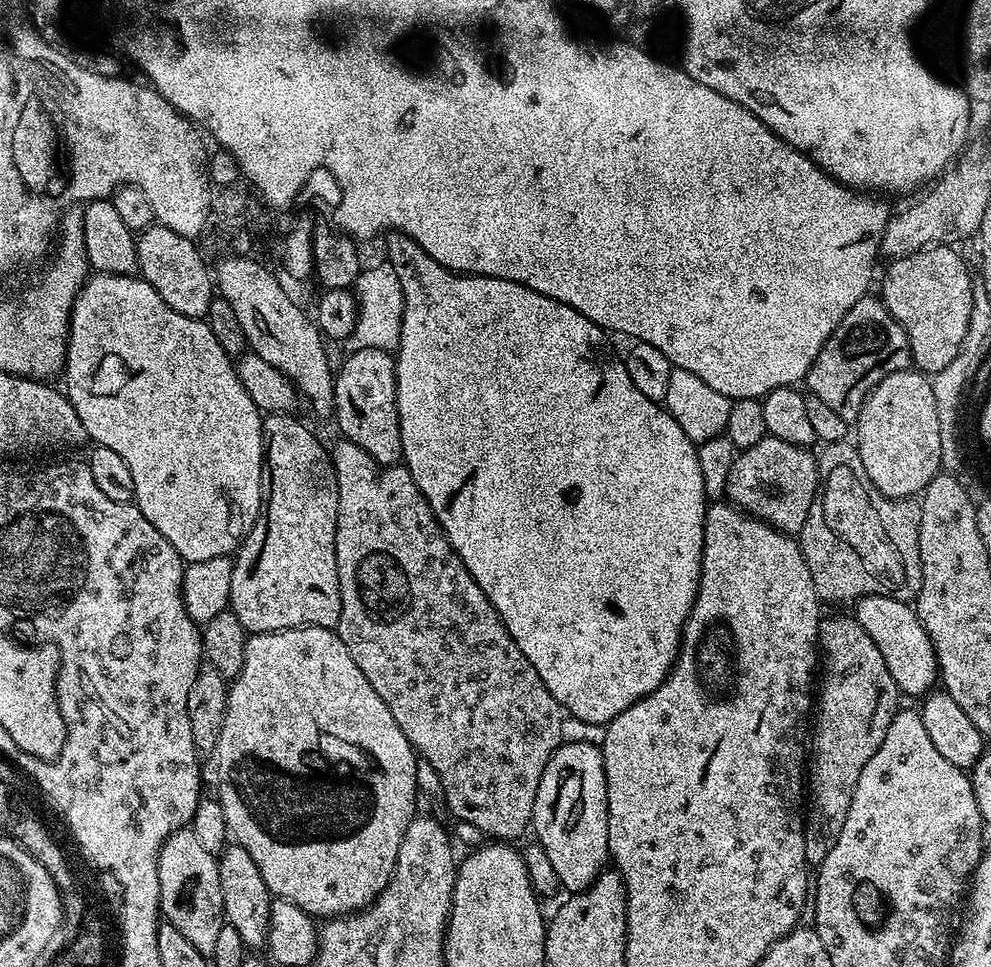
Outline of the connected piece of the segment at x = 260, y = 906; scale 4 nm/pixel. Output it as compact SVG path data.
M229 843L218 856L218 878L222 882L222 906L225 921L238 930L245 949L260 950L267 945L270 930L270 906L273 895L269 892L266 882L262 882L262 874L254 858L241 844Z

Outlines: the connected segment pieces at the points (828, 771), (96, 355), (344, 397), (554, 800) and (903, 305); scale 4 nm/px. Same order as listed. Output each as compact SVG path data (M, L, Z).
M825 615L821 619L818 652L822 657L824 681L821 684L819 681L818 684L818 707L814 712L816 729L813 732L811 729L810 732L810 767L806 772L804 821L806 858L812 866L819 866L826 854L834 850L834 842L838 842L838 834L842 834L842 826L846 823L846 814L850 814L850 802L854 802L854 790L858 786L862 766L866 766L866 762L874 758L878 746L882 746L882 738L886 738L886 730L901 707L900 700L902 701L900 689L894 678L890 678L890 670L886 670L882 650L874 646L874 638L870 638L870 634L866 634L866 630L862 630L860 623L851 615Z
M97 272L89 275L81 286L76 301L72 307L72 319L68 322L68 354L62 369L62 377L68 383L66 395L74 406L78 418L82 418L85 437L93 445L109 448L122 454L122 462L130 466L130 474L134 477L135 505L174 546L174 550L181 560L188 564L206 562L206 558L232 556L244 543L248 531L255 526L262 511L262 489L260 483L264 477L264 439L262 438L262 413L254 406L250 394L246 394L246 386L236 373L233 357L220 345L218 338L214 338L214 330L210 330L207 319L195 320L186 314L178 314L178 310L170 310L166 302L139 275L120 276L117 272Z
M357 348L349 353L334 376L334 421L340 427L339 435L354 442L354 446L362 446L362 450L366 450L374 462L385 466L400 464L404 451L396 401L396 361L393 353L378 348Z
M563 743L543 771L531 827L559 882L575 894L590 887L607 865L609 814L603 751L590 743Z
M952 246L923 248L909 256L898 256L884 272L884 281L880 284L879 299L884 301L890 315L906 330L906 338L912 350L912 364L919 371L931 374L950 366L954 358L962 350L962 338L966 338L966 330L970 326L970 310L972 309L972 285L974 277L968 273L968 264L956 253Z

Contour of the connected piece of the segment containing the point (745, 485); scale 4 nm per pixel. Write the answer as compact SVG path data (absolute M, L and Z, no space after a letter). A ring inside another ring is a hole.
M770 435L764 436L762 442L754 442L754 446L743 449L735 457L724 488L727 499L745 513L759 518L761 522L768 524L771 528L777 528L779 532L800 533L818 491L818 460L815 455L811 456L810 453L808 448L790 442L782 442Z

